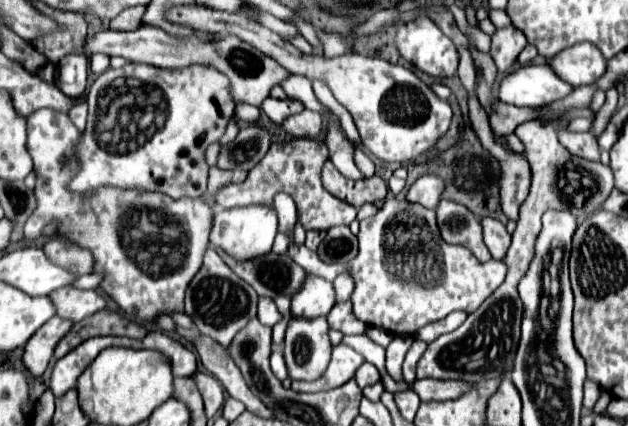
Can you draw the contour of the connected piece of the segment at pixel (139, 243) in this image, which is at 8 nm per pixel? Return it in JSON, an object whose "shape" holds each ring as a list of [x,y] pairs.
{"shape":[[[43,108],[28,116],[28,154],[34,160],[36,174],[36,212],[24,224],[24,238],[38,240],[42,238],[44,228],[50,222],[58,222],[58,238],[66,238],[72,244],[86,248],[94,258],[94,272],[102,272],[104,280],[100,290],[106,292],[126,316],[132,316],[140,322],[154,322],[162,314],[184,312],[184,294],[190,280],[200,270],[204,252],[208,248],[208,234],[212,230],[214,212],[204,204],[204,198],[180,198],[174,200],[162,192],[148,190],[120,190],[120,188],[98,188],[86,196],[76,196],[68,192],[68,180],[78,172],[76,148],[80,144],[82,132],[72,124],[68,112],[52,112]]]}

